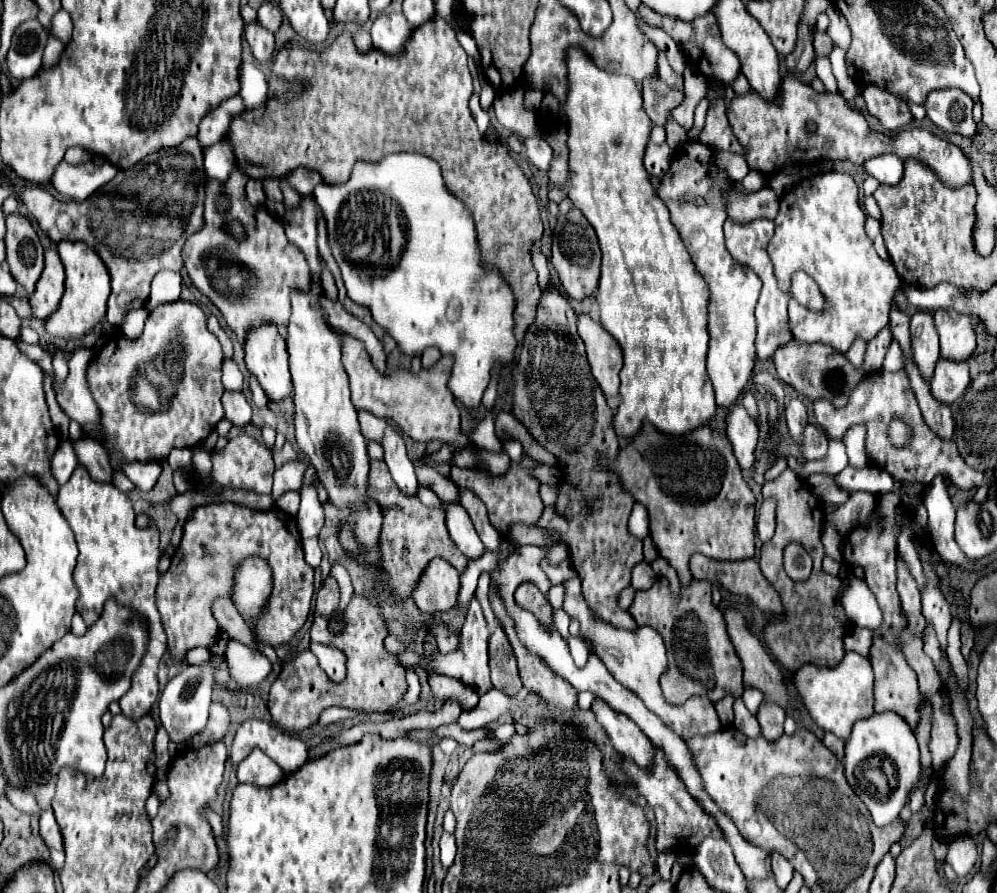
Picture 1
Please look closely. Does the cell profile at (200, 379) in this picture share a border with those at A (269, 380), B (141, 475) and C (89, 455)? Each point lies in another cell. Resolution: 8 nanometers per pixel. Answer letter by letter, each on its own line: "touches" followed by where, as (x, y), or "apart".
A: apart
B: touches (139, 460)
C: touches (109, 457)

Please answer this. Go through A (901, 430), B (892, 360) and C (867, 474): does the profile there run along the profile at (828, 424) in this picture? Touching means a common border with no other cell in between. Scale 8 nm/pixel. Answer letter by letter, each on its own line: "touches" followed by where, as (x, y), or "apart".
A: touches (891, 438)
B: touches (891, 372)
C: touches (882, 470)

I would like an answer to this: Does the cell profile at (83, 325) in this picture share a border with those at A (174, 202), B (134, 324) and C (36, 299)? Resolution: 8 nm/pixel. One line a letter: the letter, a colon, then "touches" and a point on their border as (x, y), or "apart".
A: touches (102, 262)
B: apart
C: touches (63, 282)

